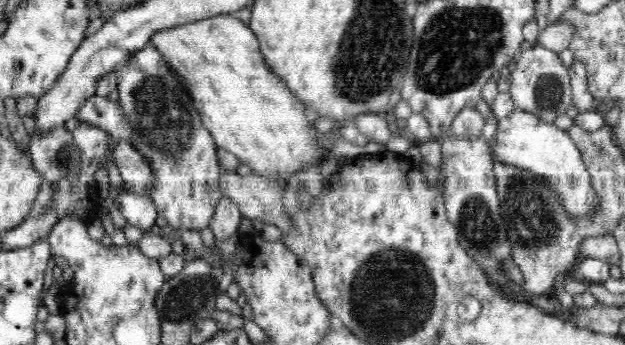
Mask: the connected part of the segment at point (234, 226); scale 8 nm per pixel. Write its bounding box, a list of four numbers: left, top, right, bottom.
[209,197,242,246]

